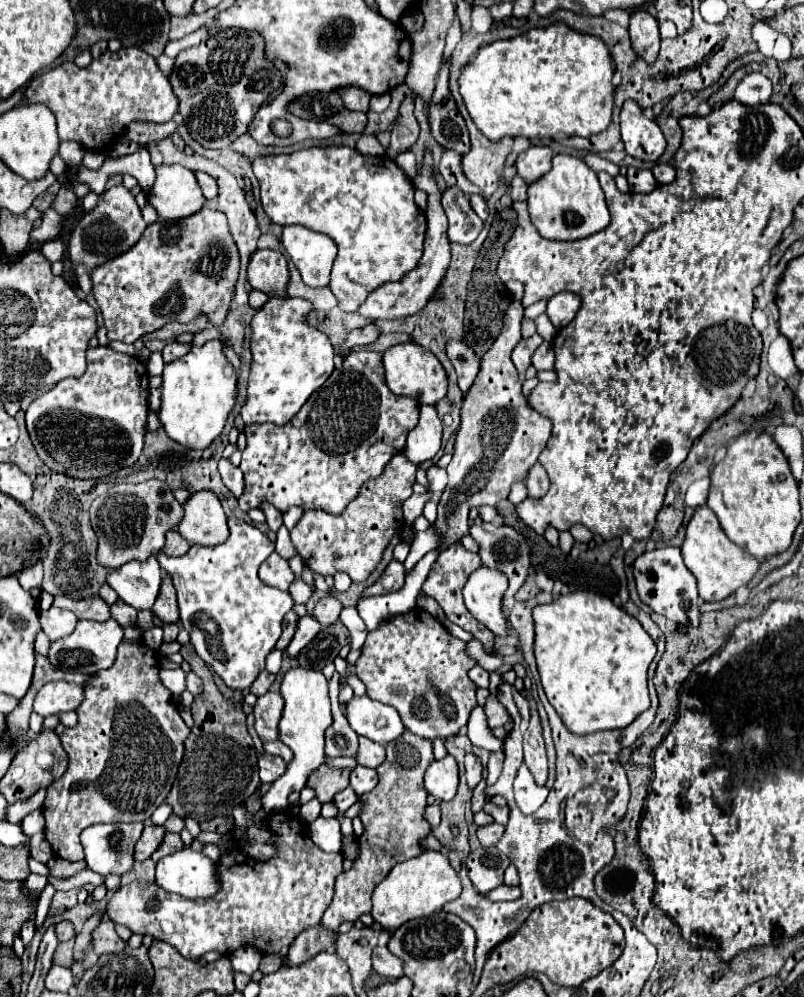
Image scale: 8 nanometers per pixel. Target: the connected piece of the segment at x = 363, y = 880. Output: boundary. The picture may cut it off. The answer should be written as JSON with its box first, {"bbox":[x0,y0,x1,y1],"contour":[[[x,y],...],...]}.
{"bbox":[321,730,433,932],"contour":[[[405,730],[397,740],[387,744],[387,758],[377,768],[379,784],[361,796],[363,810],[359,814],[365,832],[359,838],[359,856],[353,860],[353,868],[343,872],[335,882],[335,898],[323,914],[321,926],[337,932],[341,922],[355,922],[361,914],[371,910],[371,894],[375,886],[389,874],[389,870],[407,858],[421,852],[419,842],[431,832],[423,812],[427,808],[427,790],[423,786],[423,774],[433,762],[433,744],[427,738],[419,738]]]}

